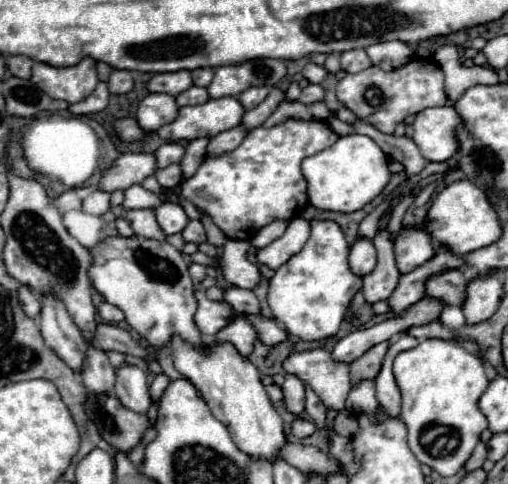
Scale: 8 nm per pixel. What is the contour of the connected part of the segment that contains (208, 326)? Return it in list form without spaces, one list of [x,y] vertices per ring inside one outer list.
[[[196,290],[196,300],[198,300],[198,310],[194,314],[194,322],[204,336],[214,336],[220,328],[224,328],[236,316],[230,304],[212,302],[204,296],[202,290]]]

